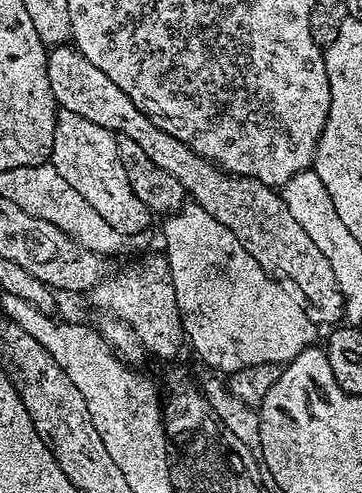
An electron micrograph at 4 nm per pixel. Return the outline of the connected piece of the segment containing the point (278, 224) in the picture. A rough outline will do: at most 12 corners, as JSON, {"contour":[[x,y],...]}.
{"contour":[[73,45],[49,51],[63,111],[130,138],[222,222],[315,325],[342,290],[277,189],[154,126]]}

